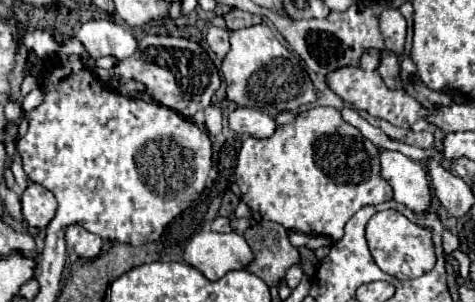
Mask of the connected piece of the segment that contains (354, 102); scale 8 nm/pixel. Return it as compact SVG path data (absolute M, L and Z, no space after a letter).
M369 51L361 57L361 65L359 67L343 67L335 73L331 73L327 77L329 87L353 109L357 111L367 111L373 117L385 119L397 127L405 127L405 129L413 129L413 131L423 131L429 127L429 123L425 121L427 109L421 107L421 103L417 103L413 97L409 97L405 91L391 91L383 79L377 73L377 63L379 63L379 53L377 51Z

